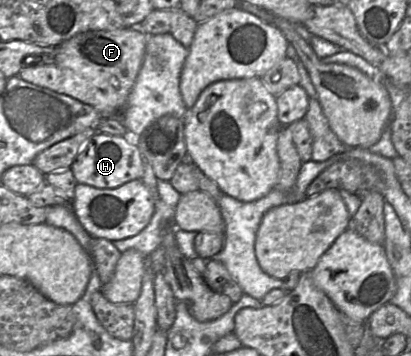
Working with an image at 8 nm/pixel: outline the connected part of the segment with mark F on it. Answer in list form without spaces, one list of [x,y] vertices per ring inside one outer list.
[[[131,27],[83,32],[55,47],[51,62],[25,66],[17,75],[27,82],[89,104],[103,117],[113,117],[122,111],[134,86],[144,59],[147,37]]]

